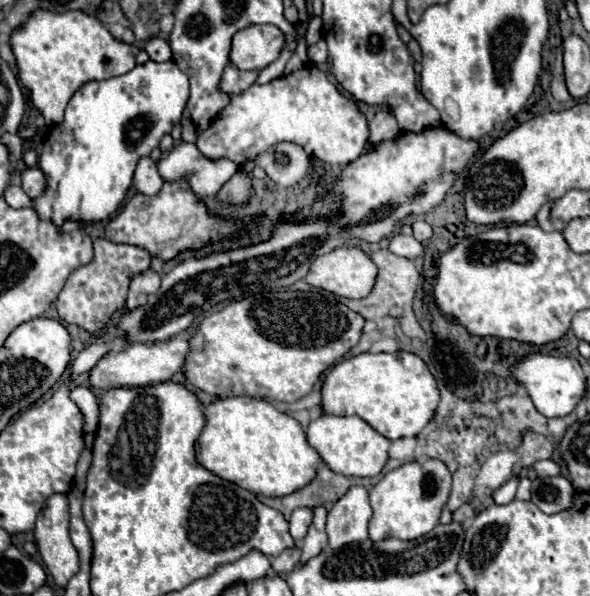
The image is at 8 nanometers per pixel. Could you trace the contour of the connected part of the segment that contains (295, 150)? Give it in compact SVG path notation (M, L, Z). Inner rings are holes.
M282 142L244 164L244 170L250 172L254 166L264 168L268 178L274 180L278 186L294 186L306 176L310 158L300 146Z

